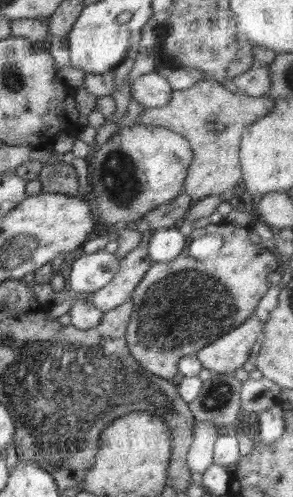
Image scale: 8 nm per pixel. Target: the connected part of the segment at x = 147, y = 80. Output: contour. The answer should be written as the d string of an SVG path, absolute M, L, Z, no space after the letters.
M156 71L139 76L130 86L131 97L147 108L165 105L173 90L166 78Z

